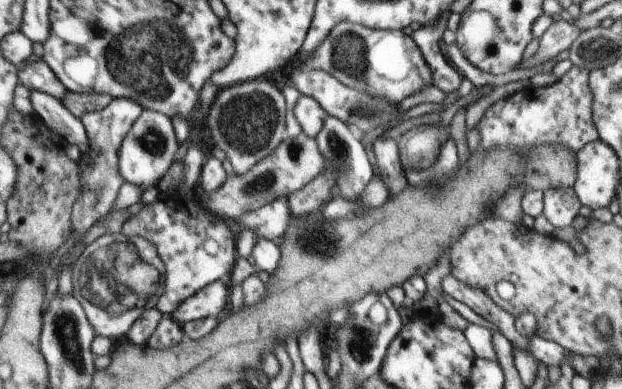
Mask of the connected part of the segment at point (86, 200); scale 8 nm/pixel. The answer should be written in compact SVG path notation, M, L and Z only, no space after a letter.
M128 98L113 99L102 110L86 113L80 118L87 132L89 151L82 154L78 162L81 168L81 187L71 212L71 223L77 234L75 244L81 243L82 237L89 228L92 228L98 220L103 220L112 211L120 186L127 182L118 170L118 156L121 144L142 111L143 108L137 102Z

